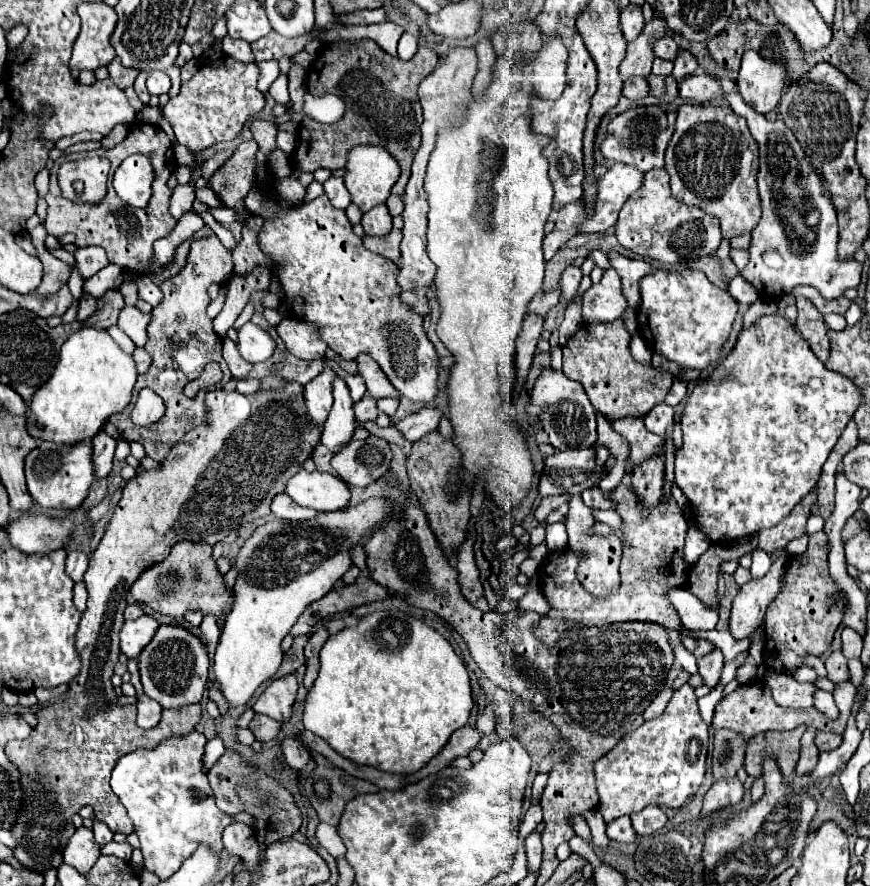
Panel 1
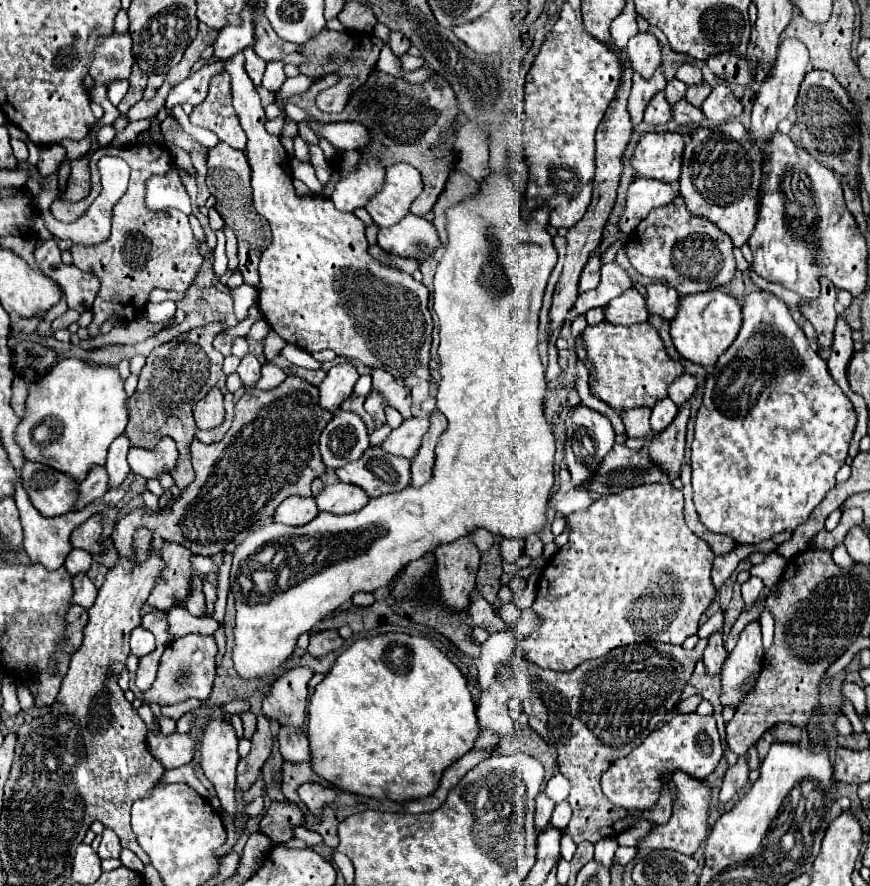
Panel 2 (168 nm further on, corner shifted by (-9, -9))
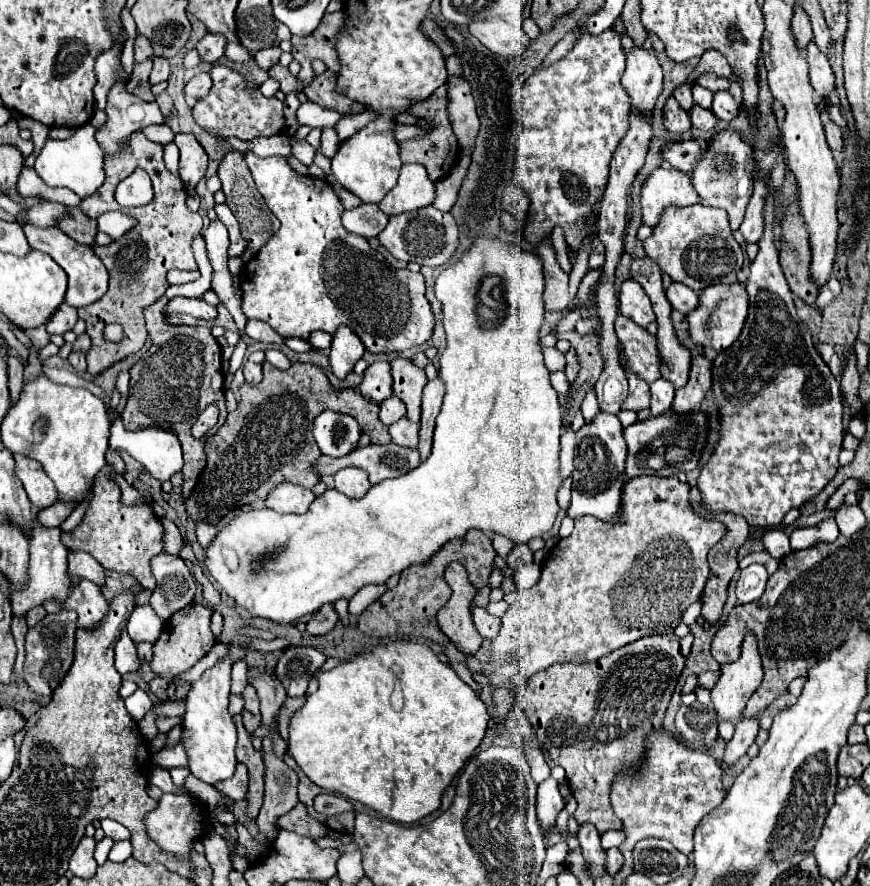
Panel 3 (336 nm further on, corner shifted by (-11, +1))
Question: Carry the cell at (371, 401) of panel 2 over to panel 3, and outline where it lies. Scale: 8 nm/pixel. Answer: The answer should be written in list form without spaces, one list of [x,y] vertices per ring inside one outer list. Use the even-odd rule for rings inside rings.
[[[377,360],[377,362],[369,364],[367,370],[363,372],[363,382],[359,384],[359,390],[367,400],[381,404],[389,396],[393,396],[391,386],[393,386],[393,378],[391,378],[391,370],[389,370],[389,362]]]

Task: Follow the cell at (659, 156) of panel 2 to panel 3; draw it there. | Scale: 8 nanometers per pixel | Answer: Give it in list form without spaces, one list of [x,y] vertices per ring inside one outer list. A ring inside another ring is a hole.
[[[695,140],[675,142],[661,150],[663,166],[675,168],[681,172],[693,172],[693,166],[697,164],[697,158],[701,158],[701,146]]]

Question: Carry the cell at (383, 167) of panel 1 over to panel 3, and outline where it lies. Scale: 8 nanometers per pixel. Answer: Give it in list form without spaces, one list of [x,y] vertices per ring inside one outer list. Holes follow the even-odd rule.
[[[403,164],[397,184],[379,202],[379,208],[387,216],[395,216],[431,206],[435,196],[437,196],[437,188],[435,182],[427,176],[425,166]]]

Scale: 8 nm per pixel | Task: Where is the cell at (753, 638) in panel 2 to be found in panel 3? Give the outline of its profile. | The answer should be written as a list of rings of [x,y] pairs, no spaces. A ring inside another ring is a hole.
[[[749,632],[743,640],[743,652],[737,662],[721,666],[721,678],[711,688],[711,702],[719,722],[737,722],[745,710],[751,694],[763,680],[761,656],[757,652],[755,636]]]

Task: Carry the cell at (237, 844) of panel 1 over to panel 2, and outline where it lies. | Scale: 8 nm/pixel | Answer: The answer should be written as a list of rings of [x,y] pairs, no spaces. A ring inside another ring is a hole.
[[[211,720],[199,742],[199,748],[201,768],[205,776],[213,782],[223,812],[233,818],[239,818],[239,806],[235,800],[235,768],[239,756],[233,726],[229,722]]]

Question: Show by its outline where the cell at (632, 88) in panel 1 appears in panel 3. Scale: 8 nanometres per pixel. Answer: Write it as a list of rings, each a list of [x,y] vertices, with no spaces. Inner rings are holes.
[[[669,98],[667,104],[665,104],[663,122],[665,122],[665,128],[673,134],[683,134],[691,128],[689,114],[685,114],[685,110],[681,110],[681,106],[677,106],[675,98]]]

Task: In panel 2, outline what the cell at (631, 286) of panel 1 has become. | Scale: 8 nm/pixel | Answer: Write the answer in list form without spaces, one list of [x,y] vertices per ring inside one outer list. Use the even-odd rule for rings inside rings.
[[[655,282],[647,286],[645,304],[649,314],[657,314],[671,320],[677,310],[677,300],[679,300],[679,294],[675,292],[675,288],[671,288],[665,282]]]

